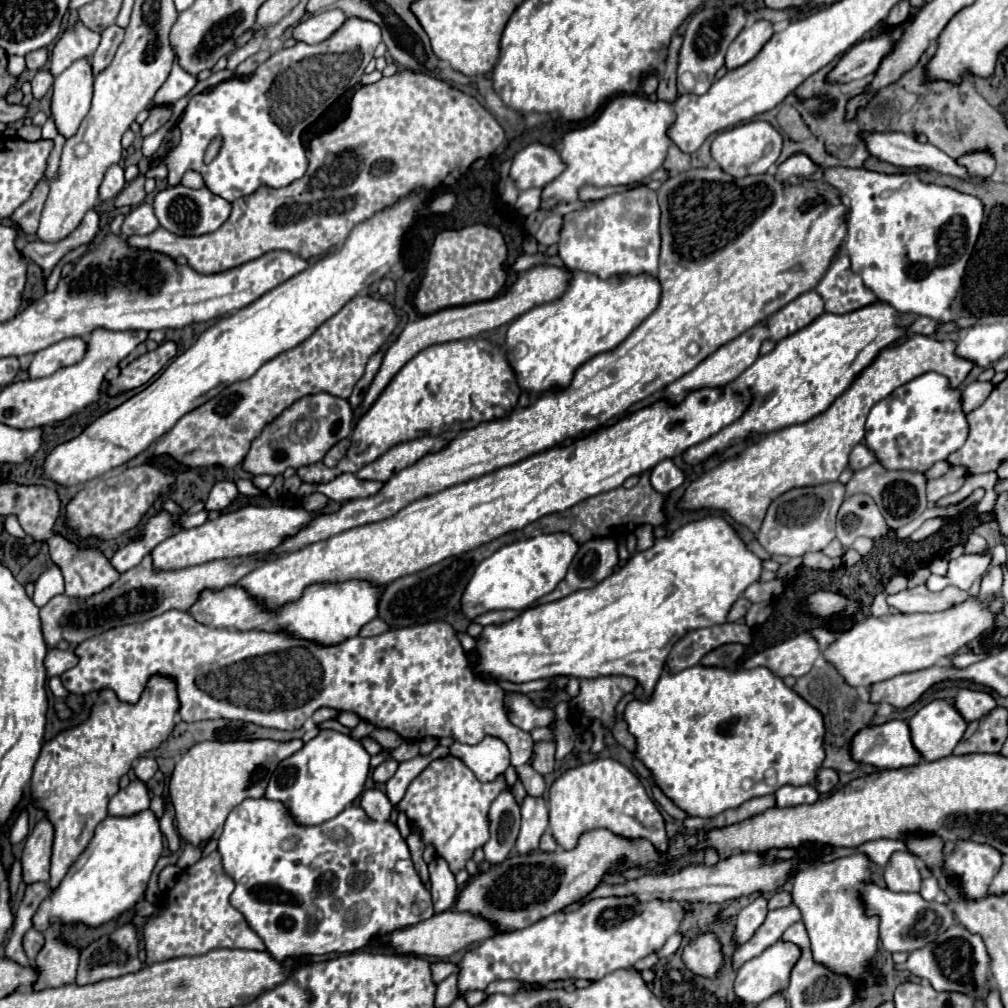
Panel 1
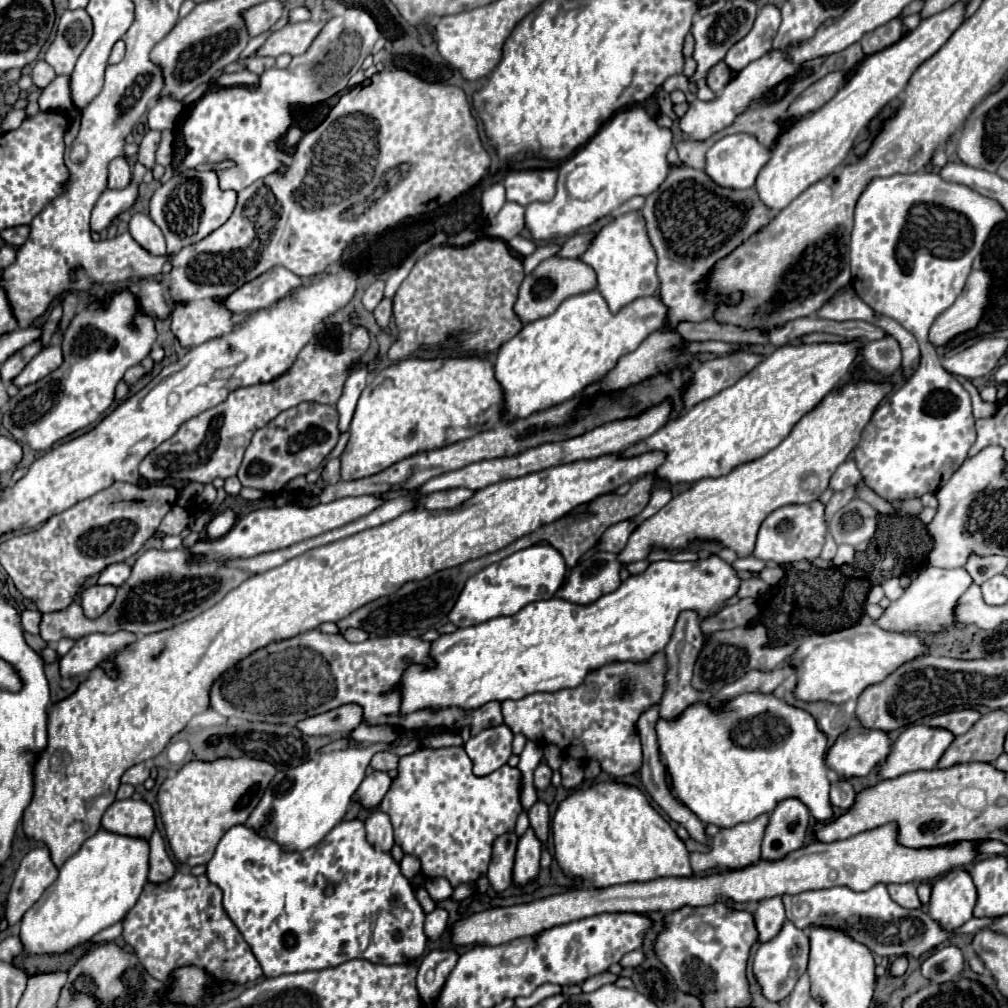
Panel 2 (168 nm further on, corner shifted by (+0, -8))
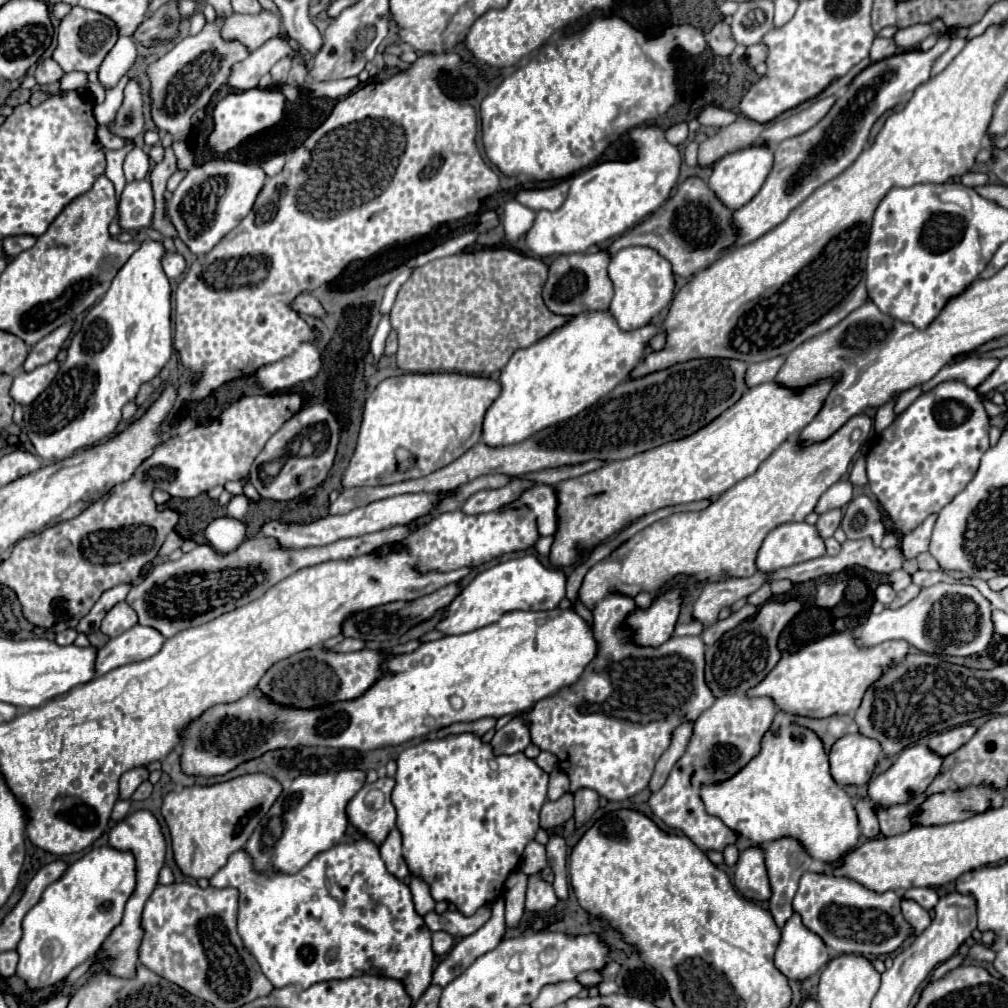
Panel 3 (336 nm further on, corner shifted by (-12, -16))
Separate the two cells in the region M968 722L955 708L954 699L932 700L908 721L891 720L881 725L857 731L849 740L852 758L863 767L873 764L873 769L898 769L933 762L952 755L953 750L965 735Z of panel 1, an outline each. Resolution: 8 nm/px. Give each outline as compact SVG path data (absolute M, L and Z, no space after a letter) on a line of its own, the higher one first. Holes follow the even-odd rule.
M954 699L932 700L908 720L911 741L924 762L952 755L965 735L968 722L955 708Z
M891 720L881 725L872 725L857 731L849 742L852 758L856 762L862 763L863 767L873 764L871 768L875 770L898 769L924 762L921 752L915 748L911 741L911 728L909 728L908 721Z

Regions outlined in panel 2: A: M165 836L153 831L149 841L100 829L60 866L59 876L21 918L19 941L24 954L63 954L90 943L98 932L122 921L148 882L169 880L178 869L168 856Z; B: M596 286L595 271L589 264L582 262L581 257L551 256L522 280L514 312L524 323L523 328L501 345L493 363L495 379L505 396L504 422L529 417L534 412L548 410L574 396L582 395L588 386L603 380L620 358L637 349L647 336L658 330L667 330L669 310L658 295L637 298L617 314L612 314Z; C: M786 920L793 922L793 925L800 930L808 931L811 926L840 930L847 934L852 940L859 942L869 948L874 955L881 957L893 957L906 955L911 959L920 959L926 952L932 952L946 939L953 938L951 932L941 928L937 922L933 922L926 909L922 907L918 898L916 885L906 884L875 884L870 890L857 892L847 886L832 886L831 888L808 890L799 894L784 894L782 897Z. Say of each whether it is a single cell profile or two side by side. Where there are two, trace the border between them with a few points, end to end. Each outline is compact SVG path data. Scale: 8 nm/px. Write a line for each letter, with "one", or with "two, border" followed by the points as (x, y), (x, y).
A: two, border (148, 841), (148, 861), (148, 880)
B: two, border (595, 290), (591, 289), (583, 293), (571, 295), (550, 314), (524, 323)
C: two, border (886, 884), (885, 887), (888, 895), (894, 901), (904, 907), (922, 908)

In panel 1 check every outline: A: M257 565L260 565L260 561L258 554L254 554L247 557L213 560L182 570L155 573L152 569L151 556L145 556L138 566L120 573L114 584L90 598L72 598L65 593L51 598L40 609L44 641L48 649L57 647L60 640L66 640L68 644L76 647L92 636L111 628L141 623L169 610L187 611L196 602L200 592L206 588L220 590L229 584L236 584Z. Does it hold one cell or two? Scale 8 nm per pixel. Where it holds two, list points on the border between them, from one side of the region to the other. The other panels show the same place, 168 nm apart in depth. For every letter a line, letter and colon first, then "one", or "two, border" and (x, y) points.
A: one

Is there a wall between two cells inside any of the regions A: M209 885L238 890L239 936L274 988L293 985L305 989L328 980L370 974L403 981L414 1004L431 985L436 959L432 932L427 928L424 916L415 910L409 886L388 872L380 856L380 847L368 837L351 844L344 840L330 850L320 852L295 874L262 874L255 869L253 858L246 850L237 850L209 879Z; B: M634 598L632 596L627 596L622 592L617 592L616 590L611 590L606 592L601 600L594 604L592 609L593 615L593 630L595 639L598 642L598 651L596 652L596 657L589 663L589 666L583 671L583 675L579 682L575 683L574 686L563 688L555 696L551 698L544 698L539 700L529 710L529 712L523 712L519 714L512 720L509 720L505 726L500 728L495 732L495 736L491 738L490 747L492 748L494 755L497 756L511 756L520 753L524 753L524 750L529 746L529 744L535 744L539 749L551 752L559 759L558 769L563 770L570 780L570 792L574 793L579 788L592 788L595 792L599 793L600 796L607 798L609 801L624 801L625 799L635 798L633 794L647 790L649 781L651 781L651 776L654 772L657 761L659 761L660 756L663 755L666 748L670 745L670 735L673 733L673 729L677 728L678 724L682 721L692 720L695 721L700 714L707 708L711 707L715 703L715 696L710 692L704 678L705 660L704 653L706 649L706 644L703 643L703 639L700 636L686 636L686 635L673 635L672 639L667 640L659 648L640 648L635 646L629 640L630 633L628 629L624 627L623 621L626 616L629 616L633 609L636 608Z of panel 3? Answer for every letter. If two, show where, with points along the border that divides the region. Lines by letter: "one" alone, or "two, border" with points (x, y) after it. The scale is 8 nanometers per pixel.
A: one
B: two, border (516, 716), (521, 718), (526, 724), (531, 743)

